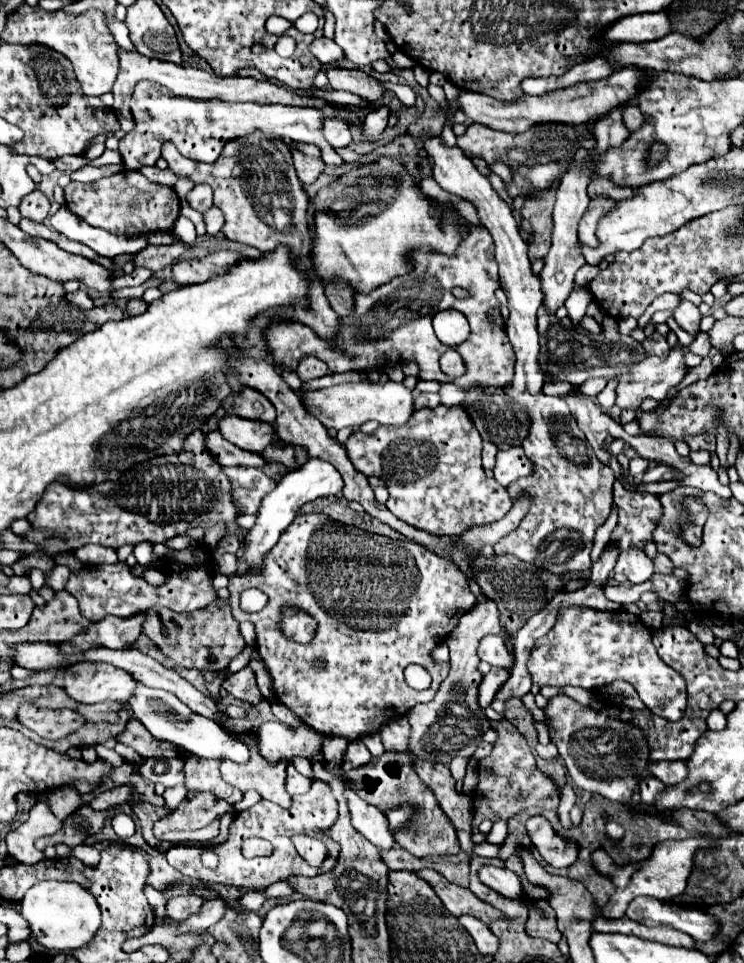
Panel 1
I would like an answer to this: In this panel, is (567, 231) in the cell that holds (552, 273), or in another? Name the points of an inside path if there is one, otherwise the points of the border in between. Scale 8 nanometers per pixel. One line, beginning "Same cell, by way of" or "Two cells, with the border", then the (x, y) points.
Same cell, by way of (553, 252)

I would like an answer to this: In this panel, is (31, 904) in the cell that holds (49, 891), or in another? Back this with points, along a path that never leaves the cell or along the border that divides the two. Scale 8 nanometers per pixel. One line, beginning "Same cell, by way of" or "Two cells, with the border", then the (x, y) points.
Same cell, by way of (41, 900)

